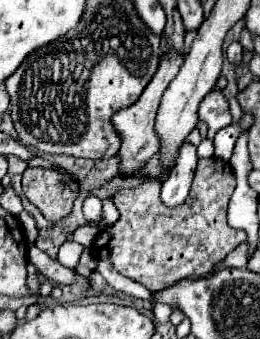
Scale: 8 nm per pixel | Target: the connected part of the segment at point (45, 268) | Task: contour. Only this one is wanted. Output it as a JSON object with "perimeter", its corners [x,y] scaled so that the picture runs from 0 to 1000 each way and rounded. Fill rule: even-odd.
{"perimeter":[[[135,720],[112,726],[104,767],[112,767],[127,785],[142,785],[150,802],[158,802],[173,820],[188,820],[188,826],[204,826],[204,832],[219,832],[219,838],[273,838],[273,832],[288,826],[288,796],[265,796],[265,791],[227,779],[219,767],[196,767],[196,761],[188,761],[173,743],[158,743]]]}

